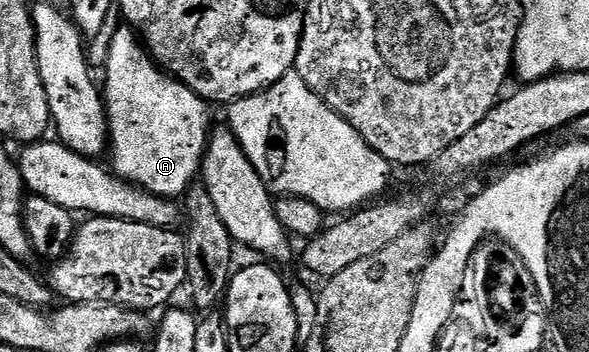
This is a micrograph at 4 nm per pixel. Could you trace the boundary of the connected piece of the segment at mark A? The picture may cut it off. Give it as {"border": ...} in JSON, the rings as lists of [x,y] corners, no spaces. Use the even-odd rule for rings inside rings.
{"border":[[[133,29],[118,30],[110,38],[110,51],[106,54],[106,86],[104,82],[104,101],[106,104],[106,119],[110,125],[110,145],[108,147],[108,158],[114,161],[112,170],[117,177],[124,182],[131,182],[139,186],[142,190],[147,190],[150,194],[158,194],[161,198],[178,200],[183,197],[186,190],[199,177],[202,160],[206,157],[206,146],[210,143],[212,125],[210,126],[210,110],[206,99],[202,98],[192,88],[188,88],[179,82],[177,78],[166,73],[153,58],[150,57],[145,45],[140,41],[139,35]]]}

